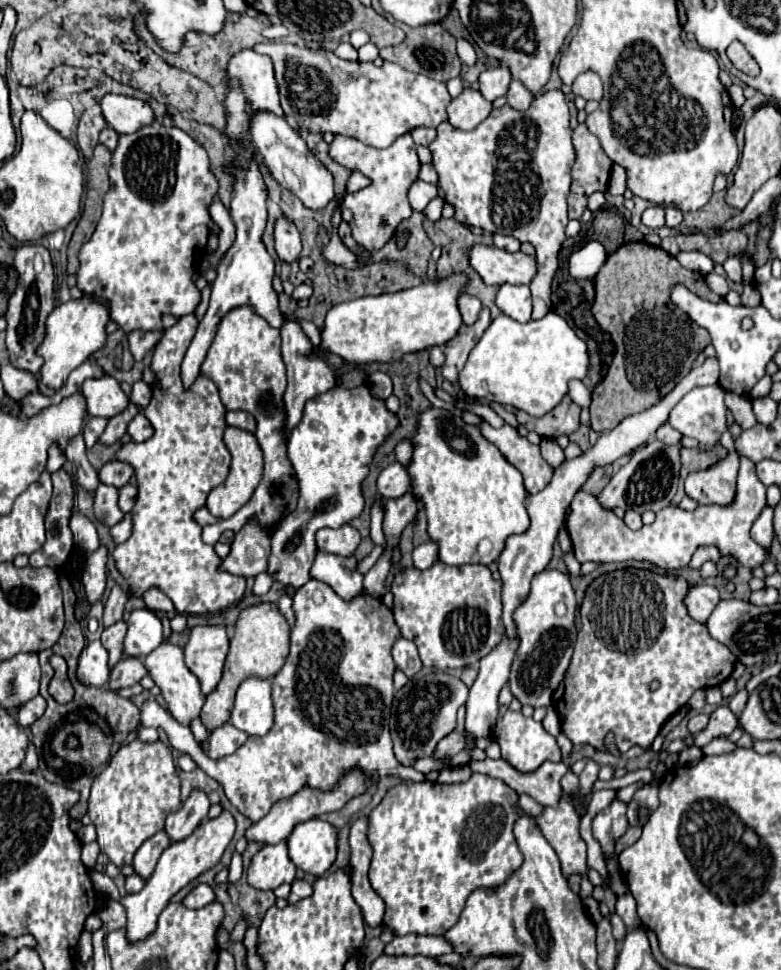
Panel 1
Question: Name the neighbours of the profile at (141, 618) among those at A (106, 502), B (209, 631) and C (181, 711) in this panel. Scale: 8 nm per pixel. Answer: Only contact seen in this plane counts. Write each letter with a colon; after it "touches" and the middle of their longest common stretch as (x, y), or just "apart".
A: apart
B: apart
C: touches (153, 650)

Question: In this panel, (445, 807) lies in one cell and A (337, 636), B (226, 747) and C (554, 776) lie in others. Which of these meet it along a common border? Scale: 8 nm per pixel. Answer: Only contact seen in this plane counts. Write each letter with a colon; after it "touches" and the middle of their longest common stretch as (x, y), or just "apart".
A: touches (411, 781)
B: apart
C: touches (497, 778)

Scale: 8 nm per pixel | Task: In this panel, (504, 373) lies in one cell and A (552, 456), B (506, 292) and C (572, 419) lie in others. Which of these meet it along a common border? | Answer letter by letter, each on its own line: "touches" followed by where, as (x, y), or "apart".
A: apart
B: touches (515, 320)
C: touches (542, 414)

